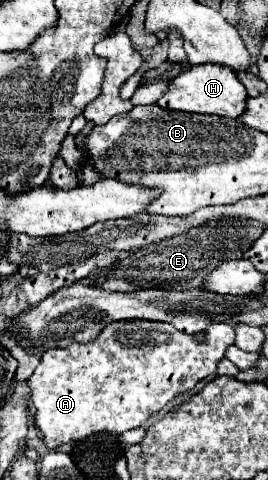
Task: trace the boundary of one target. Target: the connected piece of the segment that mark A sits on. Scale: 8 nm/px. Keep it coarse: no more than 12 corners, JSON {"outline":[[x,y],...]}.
{"outline":[[124,320],[44,352],[28,378],[48,450],[140,426],[212,378],[202,340]]}

